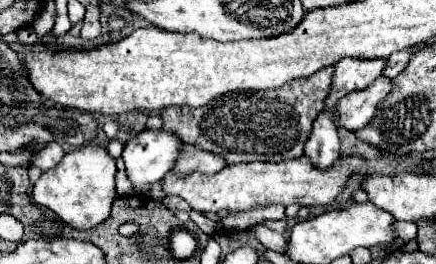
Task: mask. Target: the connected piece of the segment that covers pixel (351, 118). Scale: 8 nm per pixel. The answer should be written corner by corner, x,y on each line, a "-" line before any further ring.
378,77
366,91
356,91
340,99
338,103
338,123
340,127
356,133
358,129
366,127
372,119
376,105
390,93
392,83
390,79

